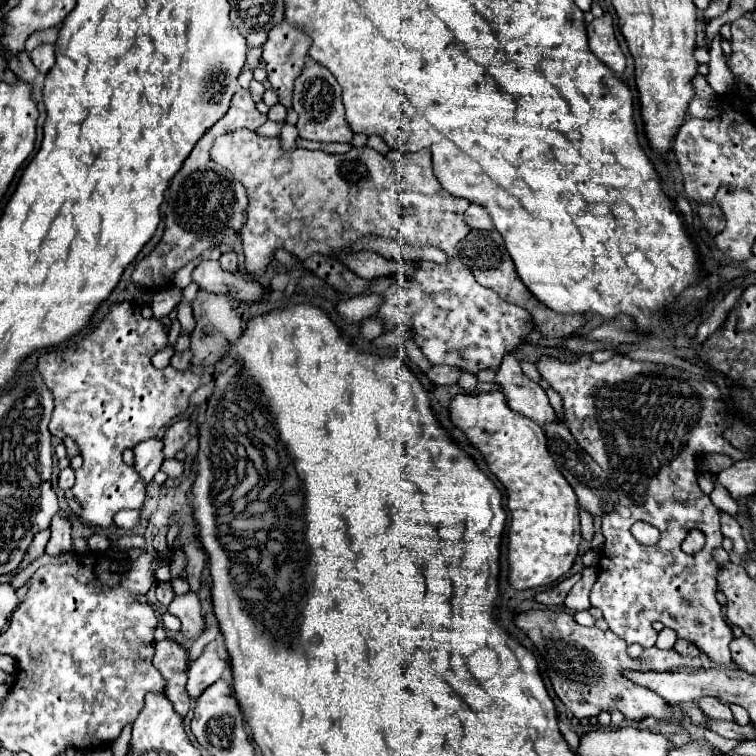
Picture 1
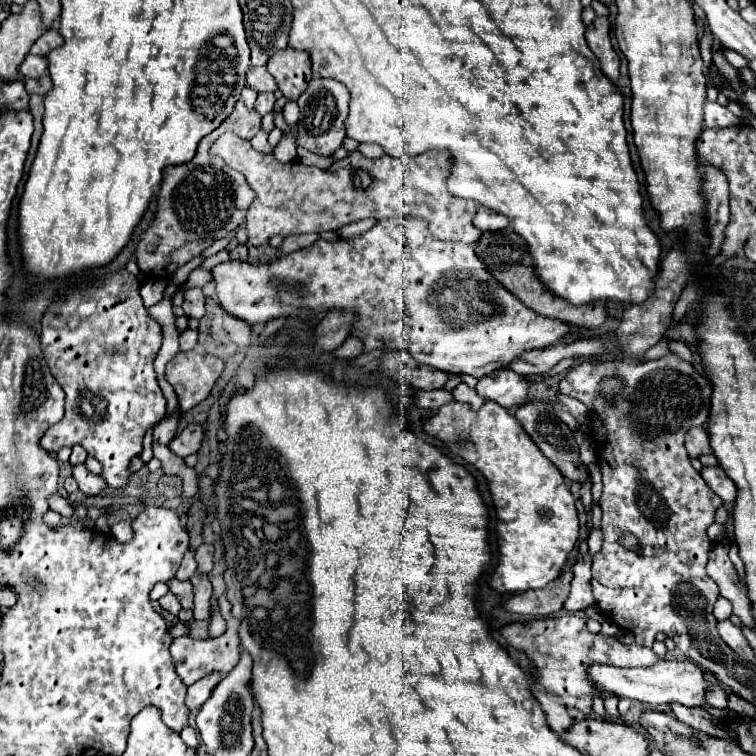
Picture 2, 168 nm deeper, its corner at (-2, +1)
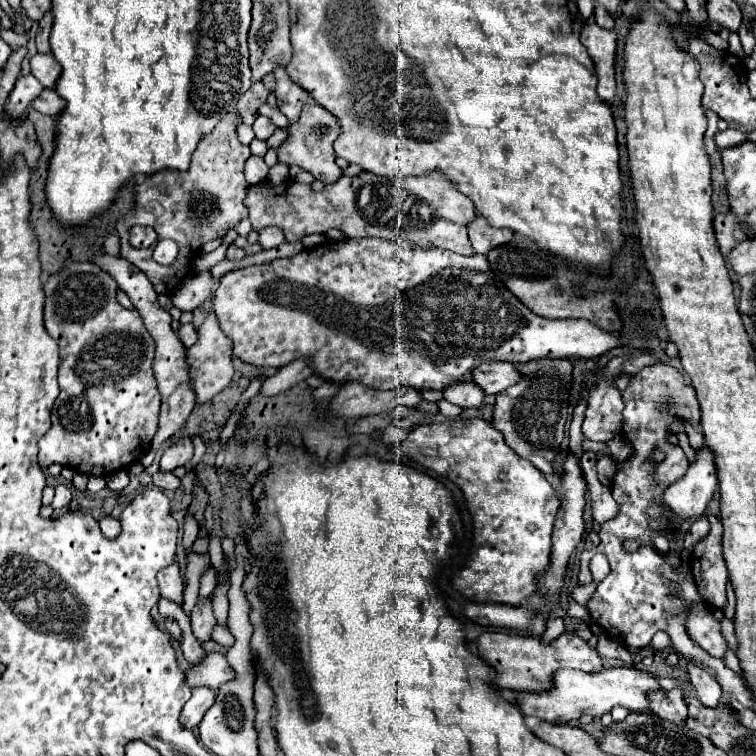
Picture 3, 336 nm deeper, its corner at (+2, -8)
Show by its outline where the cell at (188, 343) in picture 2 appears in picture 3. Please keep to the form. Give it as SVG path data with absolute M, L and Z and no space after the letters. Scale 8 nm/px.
M187 323L187 325L181 325L181 329L179 329L179 339L181 339L181 343L189 349L191 345L195 345L195 341L197 341L197 331L193 329L193 325L191 323Z

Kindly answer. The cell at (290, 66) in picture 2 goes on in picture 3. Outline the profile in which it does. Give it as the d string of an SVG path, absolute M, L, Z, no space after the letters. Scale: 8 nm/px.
M277 67L273 71L273 75L275 75L275 91L273 93L277 97L277 105L279 105L281 113L289 119L289 123L295 123L299 119L303 105L309 99L309 93L291 81L285 67Z

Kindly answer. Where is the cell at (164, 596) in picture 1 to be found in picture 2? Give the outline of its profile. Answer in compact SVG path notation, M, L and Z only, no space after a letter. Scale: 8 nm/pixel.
M167 592L161 600L159 600L159 604L163 606L163 610L167 610L169 614L173 614L173 616L177 616L177 612L181 610L181 606L179 606L179 600L171 594L171 592Z

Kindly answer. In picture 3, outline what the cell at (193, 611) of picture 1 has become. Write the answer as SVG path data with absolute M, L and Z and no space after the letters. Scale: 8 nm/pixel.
M173 563L171 567L165 567L163 571L159 571L157 581L159 581L159 591L161 591L163 599L169 599L177 605L183 603L183 579L181 579L177 563Z

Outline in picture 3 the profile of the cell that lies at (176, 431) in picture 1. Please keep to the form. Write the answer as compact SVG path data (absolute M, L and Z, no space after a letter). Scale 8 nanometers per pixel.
M181 437L175 445L171 445L161 457L161 471L173 471L175 467L187 465L193 457L193 441L191 437Z

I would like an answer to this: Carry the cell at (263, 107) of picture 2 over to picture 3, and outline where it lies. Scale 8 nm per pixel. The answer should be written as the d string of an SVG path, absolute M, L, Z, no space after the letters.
M259 113L257 119L255 119L255 123L253 123L253 131L255 131L255 137L257 139L263 139L265 141L265 139L269 139L273 135L275 125L273 125L273 121L267 115Z

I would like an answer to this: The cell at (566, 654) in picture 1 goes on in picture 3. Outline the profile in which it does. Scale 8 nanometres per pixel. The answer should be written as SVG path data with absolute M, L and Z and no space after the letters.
M493 631L493 633L483 633L479 637L479 655L497 669L497 687L509 687L515 691L525 691L525 693L543 693L553 689L553 675L557 669L571 667L571 669L581 669L581 671L603 671L603 663L599 653L587 645L579 635L575 633L561 633L557 639L551 643L545 643L541 637L535 635L519 635L519 633L509 633L509 631Z

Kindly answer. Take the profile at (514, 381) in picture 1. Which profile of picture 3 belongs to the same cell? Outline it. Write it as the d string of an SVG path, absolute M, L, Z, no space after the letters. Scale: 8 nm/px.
M455 383L455 387L443 389L443 397L445 397L447 401L451 401L451 403L463 407L463 409L479 409L479 407L483 407L483 403L485 403L485 391L483 391L479 385L475 385L475 383Z

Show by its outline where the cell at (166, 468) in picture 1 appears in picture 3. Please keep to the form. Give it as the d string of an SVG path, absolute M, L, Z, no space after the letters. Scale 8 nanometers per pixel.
M157 471L153 475L153 485L159 487L159 489L177 489L179 487L179 479L173 475L173 473L167 473L167 471Z

